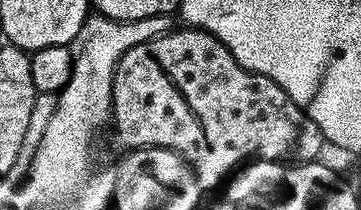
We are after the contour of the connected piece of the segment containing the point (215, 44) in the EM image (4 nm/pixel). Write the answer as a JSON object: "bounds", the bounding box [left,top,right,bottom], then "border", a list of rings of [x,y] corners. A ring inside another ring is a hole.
{"bounds":[111,25,327,189],"border":[[[188,25],[182,26],[182,28],[182,31],[170,29],[164,35],[157,35],[154,39],[148,39],[139,45],[135,45],[135,49],[127,49],[123,53],[123,57],[117,62],[117,68],[113,74],[111,131],[117,134],[117,143],[119,146],[125,147],[124,149],[136,149],[138,147],[162,147],[163,149],[171,149],[175,153],[179,153],[179,157],[183,157],[187,161],[189,167],[197,175],[198,181],[201,182],[202,188],[205,189],[217,186],[220,188],[234,172],[244,167],[250,161],[272,159],[274,161],[308,163],[316,160],[320,156],[317,154],[320,153],[321,146],[326,146],[327,140],[322,135],[319,125],[315,125],[315,121],[311,121],[311,117],[307,117],[305,110],[299,105],[295,105],[295,101],[291,101],[291,97],[278,83],[271,81],[266,75],[249,71],[243,65],[239,65],[237,58],[227,49],[227,45],[220,43],[211,33]]]}

